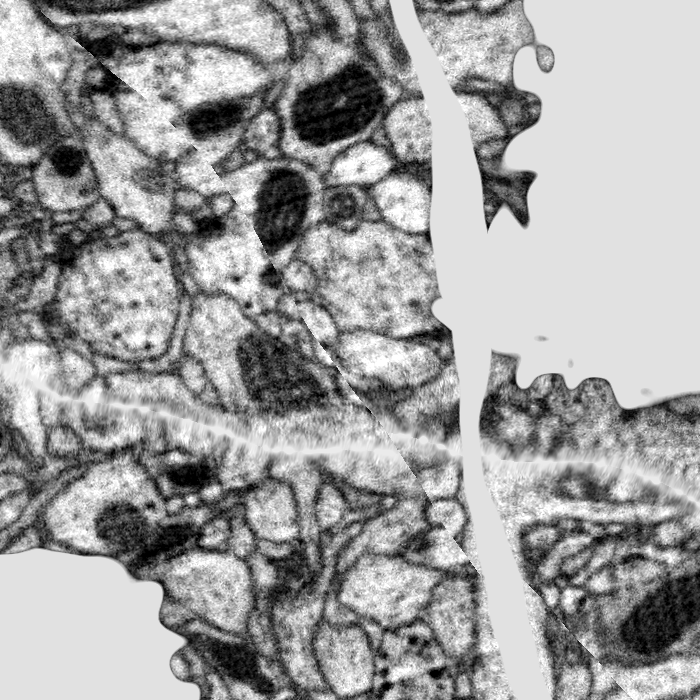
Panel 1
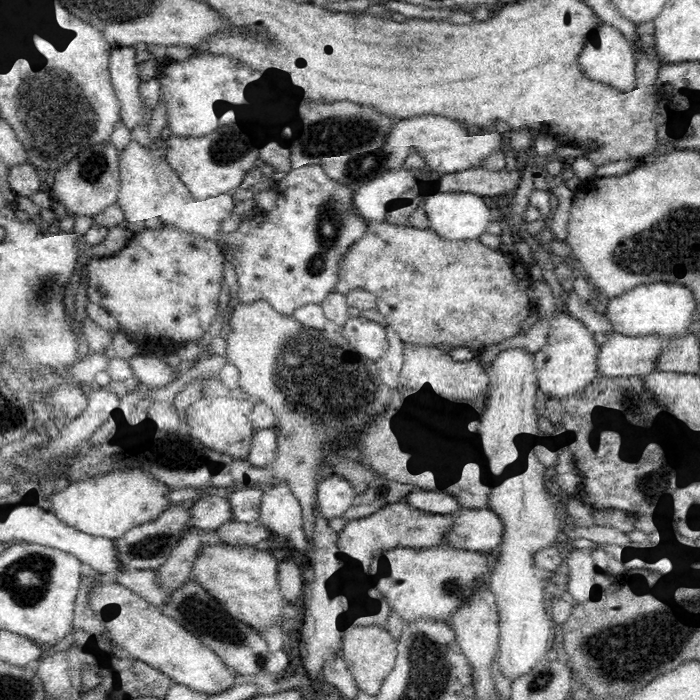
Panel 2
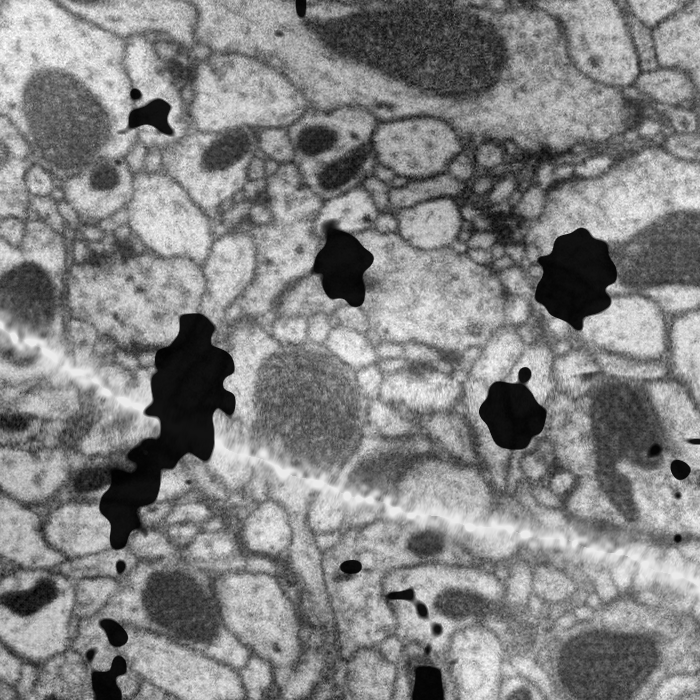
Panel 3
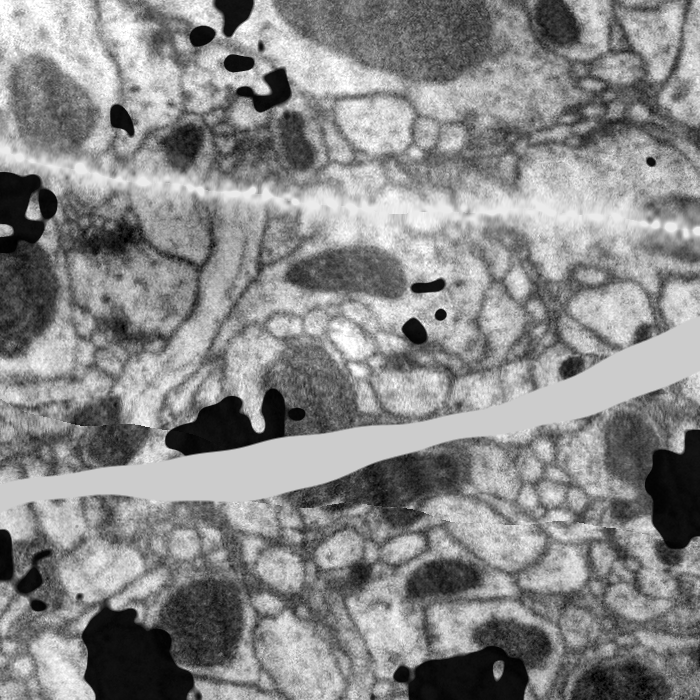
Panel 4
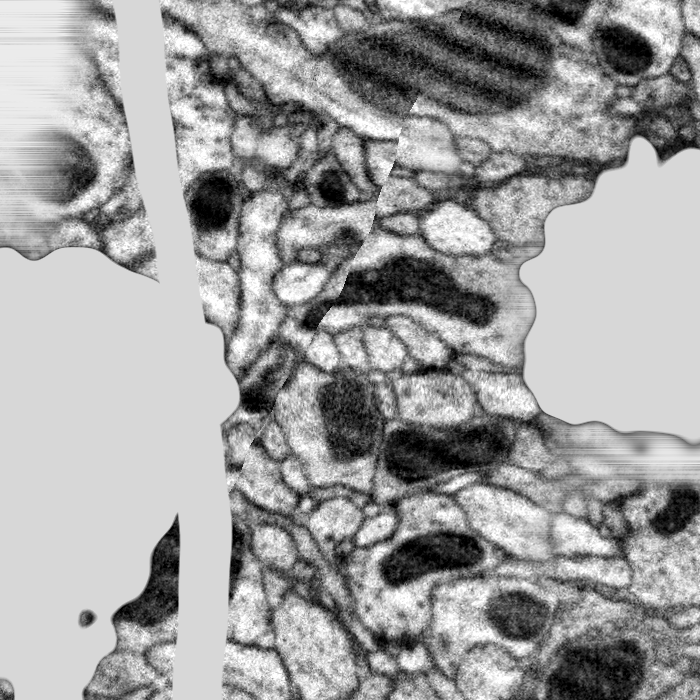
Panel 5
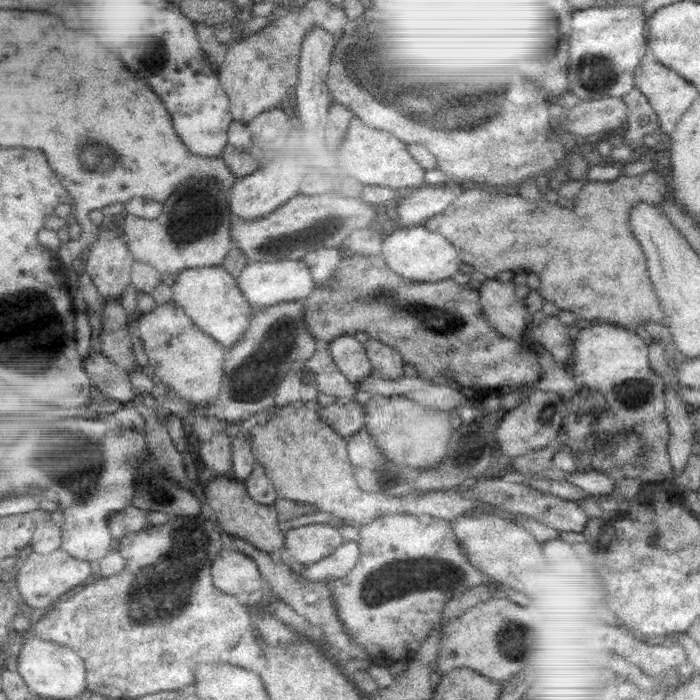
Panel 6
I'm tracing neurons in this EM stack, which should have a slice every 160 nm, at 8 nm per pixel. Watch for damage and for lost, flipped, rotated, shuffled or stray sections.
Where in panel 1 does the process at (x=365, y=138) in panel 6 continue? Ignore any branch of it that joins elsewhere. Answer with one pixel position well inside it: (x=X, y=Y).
(x=419, y=130)

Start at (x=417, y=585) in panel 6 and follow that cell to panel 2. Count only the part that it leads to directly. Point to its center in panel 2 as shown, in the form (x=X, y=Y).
(x=395, y=526)

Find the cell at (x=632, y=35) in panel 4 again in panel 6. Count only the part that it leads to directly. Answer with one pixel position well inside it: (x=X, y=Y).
(x=669, y=95)

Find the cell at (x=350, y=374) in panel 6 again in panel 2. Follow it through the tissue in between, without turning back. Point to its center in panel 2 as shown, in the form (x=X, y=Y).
(x=371, y=341)

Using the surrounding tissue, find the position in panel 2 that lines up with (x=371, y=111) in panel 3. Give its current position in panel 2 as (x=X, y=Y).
(x=363, y=118)

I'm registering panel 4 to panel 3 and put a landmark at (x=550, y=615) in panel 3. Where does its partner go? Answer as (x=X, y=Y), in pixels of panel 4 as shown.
(x=572, y=637)

